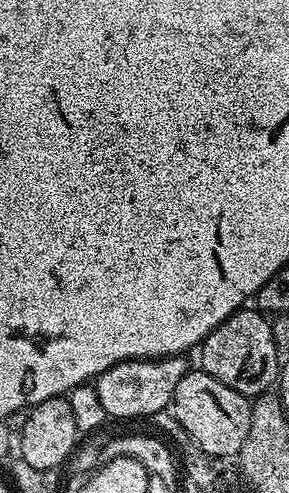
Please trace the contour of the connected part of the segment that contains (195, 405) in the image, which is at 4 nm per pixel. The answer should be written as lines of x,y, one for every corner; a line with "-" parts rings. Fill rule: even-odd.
197,367
179,379
171,411
180,415
189,432
194,433
205,449
213,450
213,453
230,453
241,443
249,426
249,409
246,409
249,401
250,398
244,397
239,391
231,391
231,387
219,383
219,379

